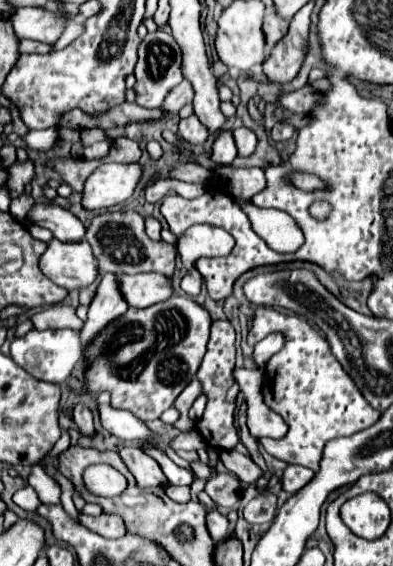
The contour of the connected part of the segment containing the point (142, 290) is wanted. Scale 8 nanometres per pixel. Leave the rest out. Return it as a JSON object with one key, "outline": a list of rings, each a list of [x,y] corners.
{"outline":[[[159,273],[123,275],[119,277],[119,291],[123,293],[129,307],[137,307],[137,309],[147,309],[173,295],[171,279]]]}

